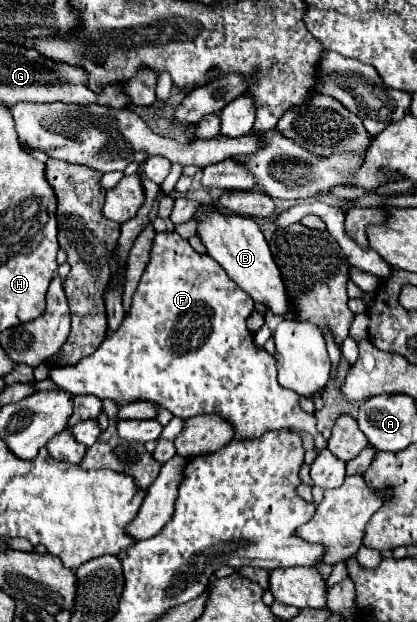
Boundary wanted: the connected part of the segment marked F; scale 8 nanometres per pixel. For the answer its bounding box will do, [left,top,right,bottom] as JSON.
[49,232,315,442]

